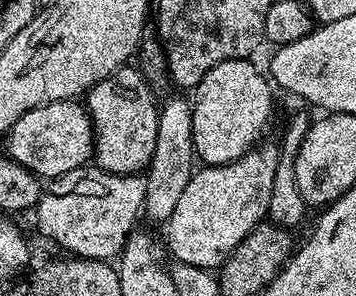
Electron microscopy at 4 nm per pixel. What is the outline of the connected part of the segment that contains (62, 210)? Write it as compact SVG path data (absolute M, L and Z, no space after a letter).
M81 167L55 178L34 206L36 225L44 237L80 259L108 261L129 244L132 228L142 217L145 178L105 173L99 167Z

